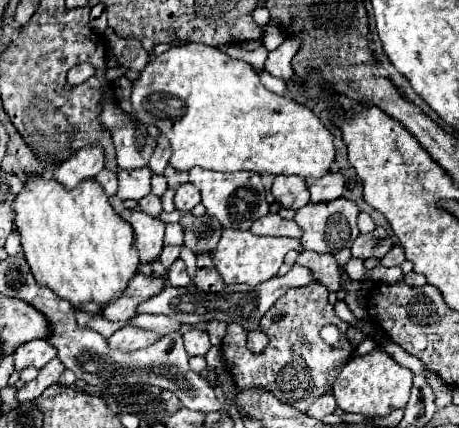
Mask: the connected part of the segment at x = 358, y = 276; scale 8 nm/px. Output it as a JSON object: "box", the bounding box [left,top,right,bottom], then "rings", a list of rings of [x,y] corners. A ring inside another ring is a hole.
{"box":[345,259,367,281],"rings":[[[351,259],[351,261],[347,263],[345,271],[347,271],[347,275],[349,275],[351,279],[355,279],[355,281],[361,281],[363,275],[367,273],[367,269],[365,269],[363,263],[361,263],[361,259]]]}

